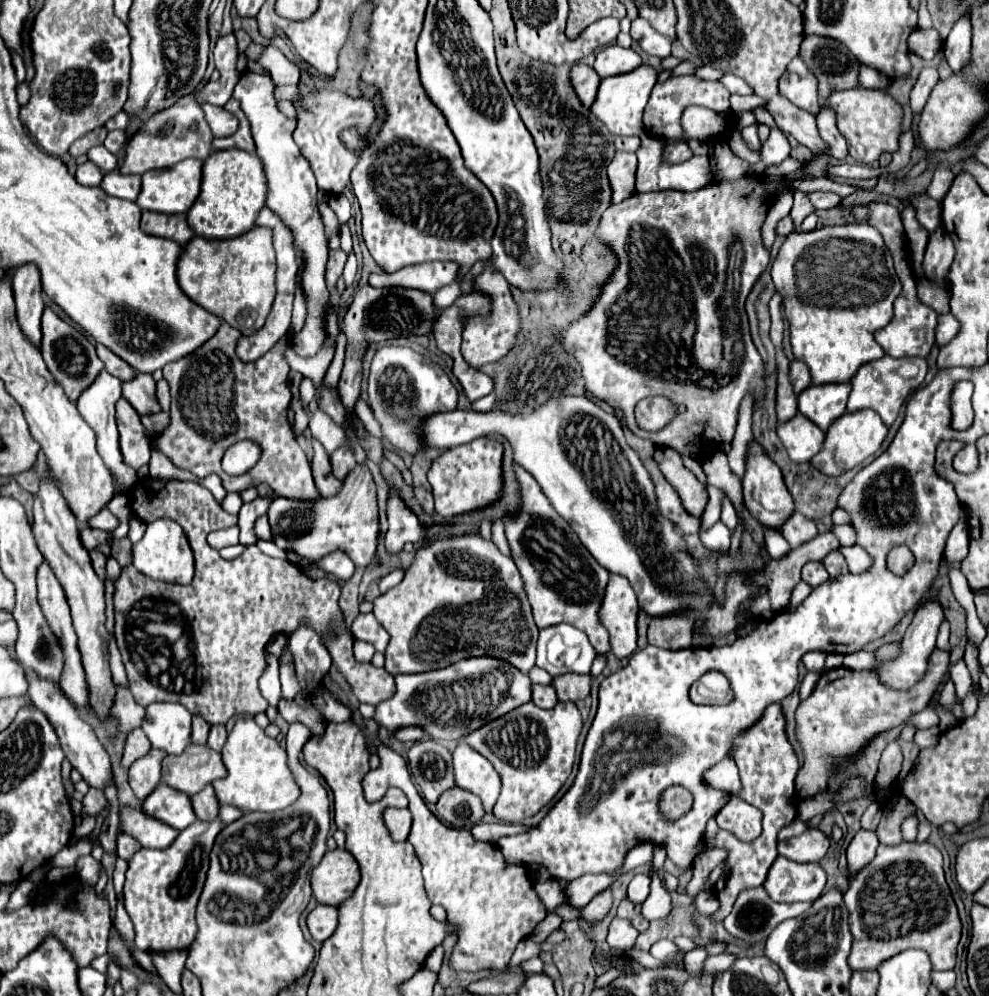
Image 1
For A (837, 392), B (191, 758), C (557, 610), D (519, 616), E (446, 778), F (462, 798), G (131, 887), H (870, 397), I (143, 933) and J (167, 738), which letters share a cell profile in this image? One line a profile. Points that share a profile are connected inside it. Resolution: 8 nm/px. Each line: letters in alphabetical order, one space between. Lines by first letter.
A
B
C
D
E
F
G I
H
J

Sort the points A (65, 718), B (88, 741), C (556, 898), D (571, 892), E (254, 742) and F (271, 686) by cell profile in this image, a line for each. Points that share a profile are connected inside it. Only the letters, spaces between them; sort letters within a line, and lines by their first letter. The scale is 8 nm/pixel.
A B
C
D
E
F

